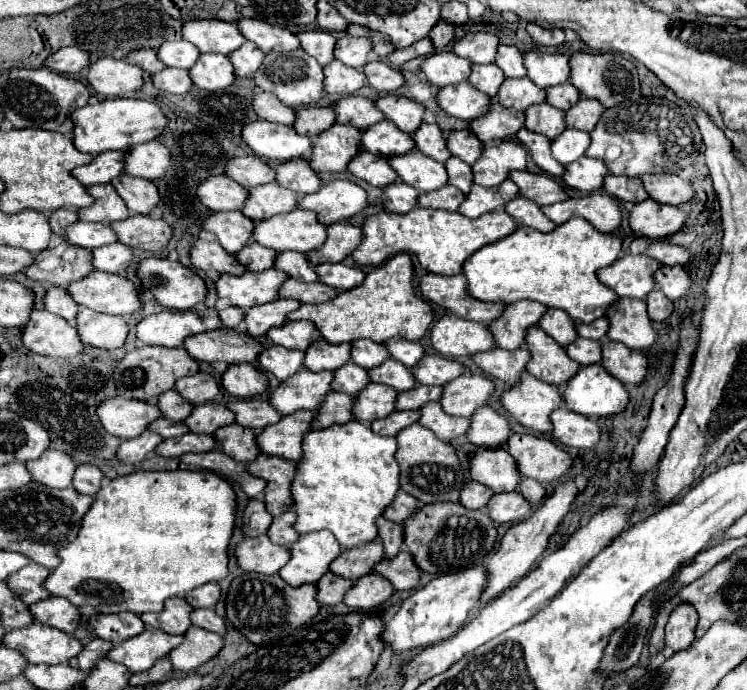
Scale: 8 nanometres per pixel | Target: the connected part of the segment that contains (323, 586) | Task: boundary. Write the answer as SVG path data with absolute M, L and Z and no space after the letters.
M325 573L317 581L317 601L321 605L337 605L351 585L353 585L353 581L349 581L349 579L343 579L333 573Z

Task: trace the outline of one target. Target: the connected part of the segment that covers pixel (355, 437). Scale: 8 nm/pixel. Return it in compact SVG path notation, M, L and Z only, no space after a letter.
M347 421L335 423L325 429L309 431L303 435L303 457L297 463L295 477L291 481L291 497L297 519L293 529L297 533L311 533L329 529L341 547L355 547L361 543L369 543L377 539L375 519L383 513L383 509L391 503L399 489L399 467L395 463L395 437L375 435L365 423L361 421Z

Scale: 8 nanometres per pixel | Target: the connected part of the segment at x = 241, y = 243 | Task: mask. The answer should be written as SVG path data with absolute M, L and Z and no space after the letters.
M215 211L203 221L201 229L213 233L225 251L235 253L249 243L253 225L241 211Z

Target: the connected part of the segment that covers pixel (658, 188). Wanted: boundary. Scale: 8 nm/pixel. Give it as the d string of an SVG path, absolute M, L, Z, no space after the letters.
M641 175L649 197L665 205L683 205L693 197L691 183L679 175Z

